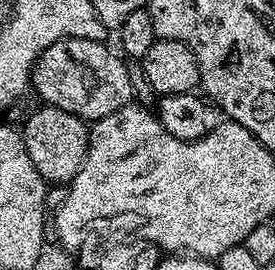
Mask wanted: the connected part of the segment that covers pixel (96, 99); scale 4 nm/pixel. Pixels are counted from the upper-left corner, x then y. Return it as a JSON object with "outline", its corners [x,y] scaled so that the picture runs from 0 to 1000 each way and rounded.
{"outline":[[[236,141],[178,167],[124,230],[113,322],[164,389],[258,415],[309,452],[345,452],[484,374],[462,233],[375,152]]]}

